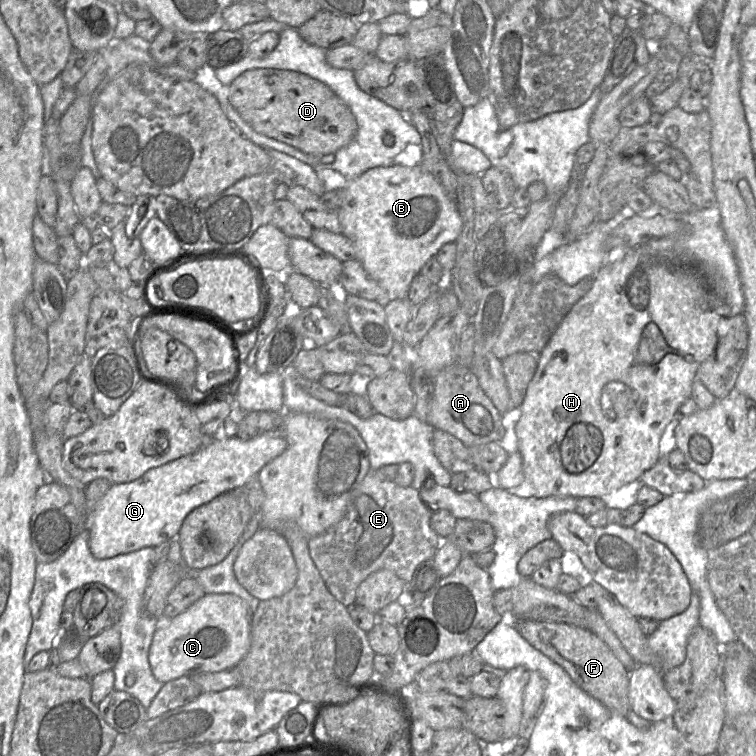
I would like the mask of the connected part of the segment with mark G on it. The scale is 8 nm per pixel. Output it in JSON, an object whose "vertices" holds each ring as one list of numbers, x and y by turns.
{"vertices":[[277,431,261,432,248,441,235,436,216,436,191,455,152,468,134,481,112,484,95,507,90,509,89,548,92,555,97,559,108,559,144,547,156,547,177,538,184,519,191,511,227,491,244,486,286,447,286,439]]}

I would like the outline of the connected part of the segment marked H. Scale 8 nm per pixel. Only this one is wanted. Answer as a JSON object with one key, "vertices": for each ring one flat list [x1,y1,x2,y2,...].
{"vertices":[[636,248,617,261,605,264,594,275,593,286,564,317,547,345,538,355,538,367,530,381,520,412,514,418,515,448,522,456,527,492,537,498,550,496,607,496,622,486,638,480,660,458,660,443,680,406,692,395,699,366,715,351,719,341,719,326,731,311,724,300,708,284,702,270,694,264,672,265,653,259]]}

